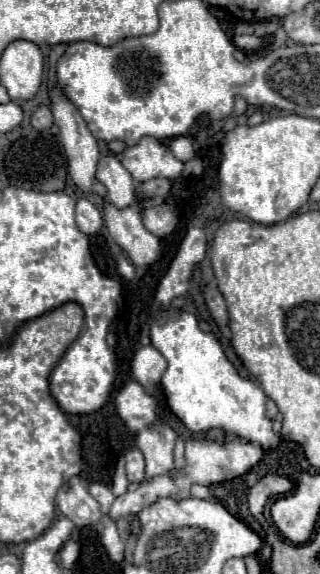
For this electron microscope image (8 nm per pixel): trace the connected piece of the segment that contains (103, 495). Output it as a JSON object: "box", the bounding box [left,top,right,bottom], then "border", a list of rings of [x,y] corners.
{"box":[88,482,114,514],"border":[[[92,482],[92,484],[88,484],[88,492],[102,504],[102,514],[106,514],[108,508],[110,508],[110,504],[112,504],[112,500],[114,500],[112,490],[110,490],[106,484]]]}

